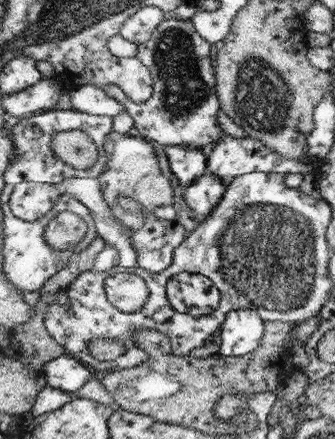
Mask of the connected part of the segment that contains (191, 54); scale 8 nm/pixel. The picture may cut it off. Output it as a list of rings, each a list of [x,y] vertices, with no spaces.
[[[168,17],[157,29],[154,38],[147,43],[135,45],[135,50],[130,53],[138,57],[151,71],[155,78],[155,93],[145,103],[133,101],[124,88],[110,83],[101,87],[112,98],[118,99],[133,114],[136,119],[136,129],[143,133],[147,139],[154,141],[158,146],[182,145],[183,147],[195,147],[203,149],[206,143],[215,144],[223,135],[223,129],[217,121],[219,102],[215,93],[215,76],[211,65],[211,45],[208,40],[200,35],[192,23],[192,20]]]

